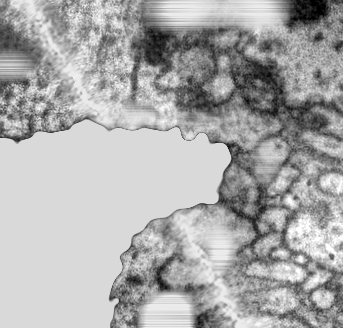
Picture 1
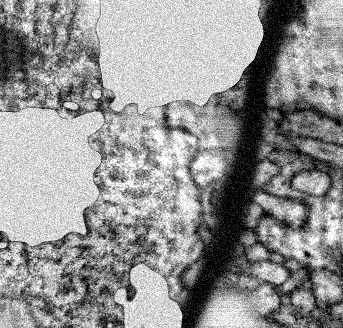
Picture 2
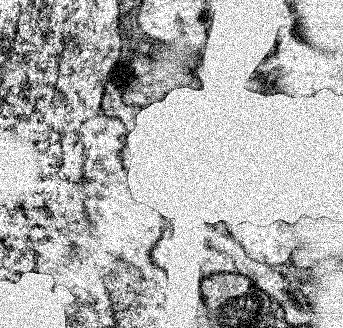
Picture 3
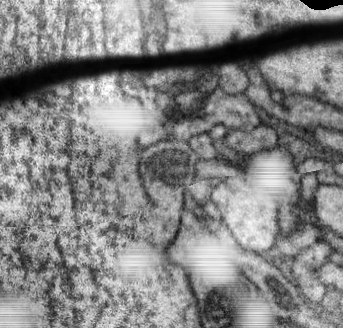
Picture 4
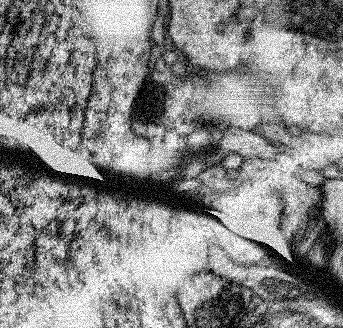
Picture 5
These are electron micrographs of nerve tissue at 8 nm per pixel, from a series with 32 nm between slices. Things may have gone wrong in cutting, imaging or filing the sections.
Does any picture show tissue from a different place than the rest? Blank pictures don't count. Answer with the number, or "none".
none

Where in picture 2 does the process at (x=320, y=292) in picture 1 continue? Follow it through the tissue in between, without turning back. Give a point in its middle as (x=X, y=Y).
(x=303, y=299)

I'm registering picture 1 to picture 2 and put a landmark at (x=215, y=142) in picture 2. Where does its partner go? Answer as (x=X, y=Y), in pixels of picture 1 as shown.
(x=175, y=118)

